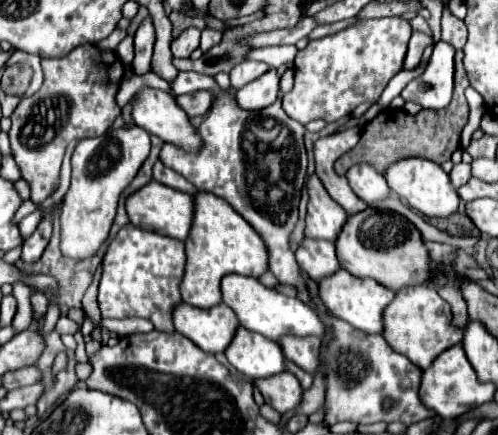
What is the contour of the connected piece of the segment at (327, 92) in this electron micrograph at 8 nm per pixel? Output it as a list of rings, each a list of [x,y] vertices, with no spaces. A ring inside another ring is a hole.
[[[384,17],[384,19],[358,21],[356,25],[344,29],[340,33],[310,41],[308,47],[298,51],[298,55],[296,55],[294,87],[282,99],[284,111],[302,125],[306,125],[314,119],[324,119],[326,123],[332,123],[332,121],[338,121],[338,119],[350,115],[360,103],[368,103],[368,101],[376,103],[380,99],[384,87],[388,85],[388,81],[402,69],[410,35],[412,35],[412,29],[410,29],[408,21],[404,21],[400,17]]]

